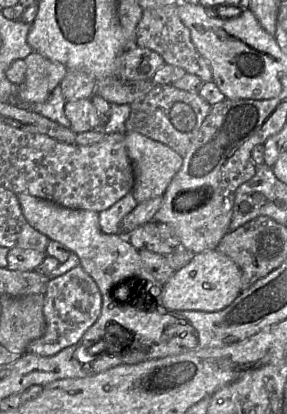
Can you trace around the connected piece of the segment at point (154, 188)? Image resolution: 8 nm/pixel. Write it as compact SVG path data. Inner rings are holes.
M123 132L128 156L134 170L134 186L131 194L138 204L162 196L169 183L183 164L183 156L170 147L152 140L140 133Z

